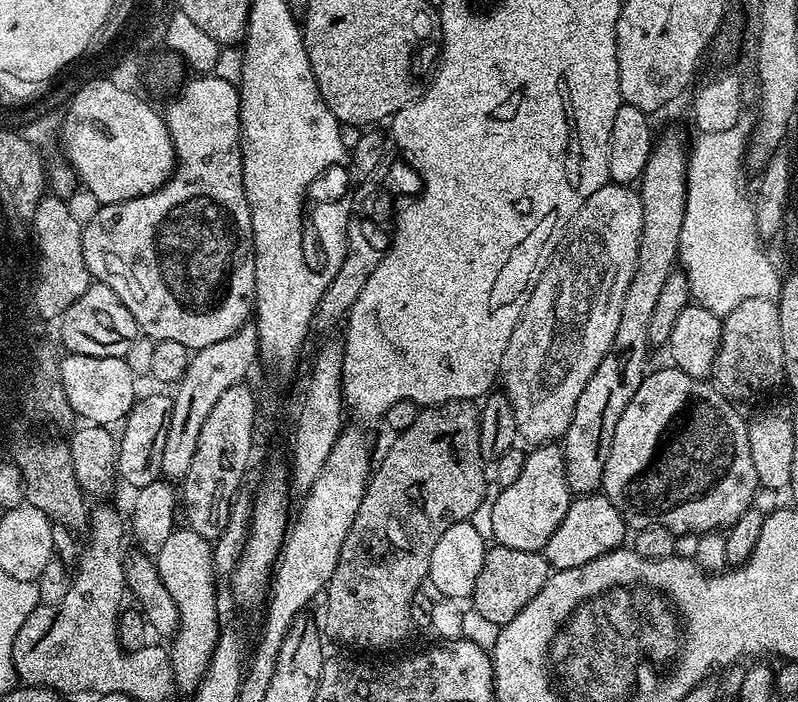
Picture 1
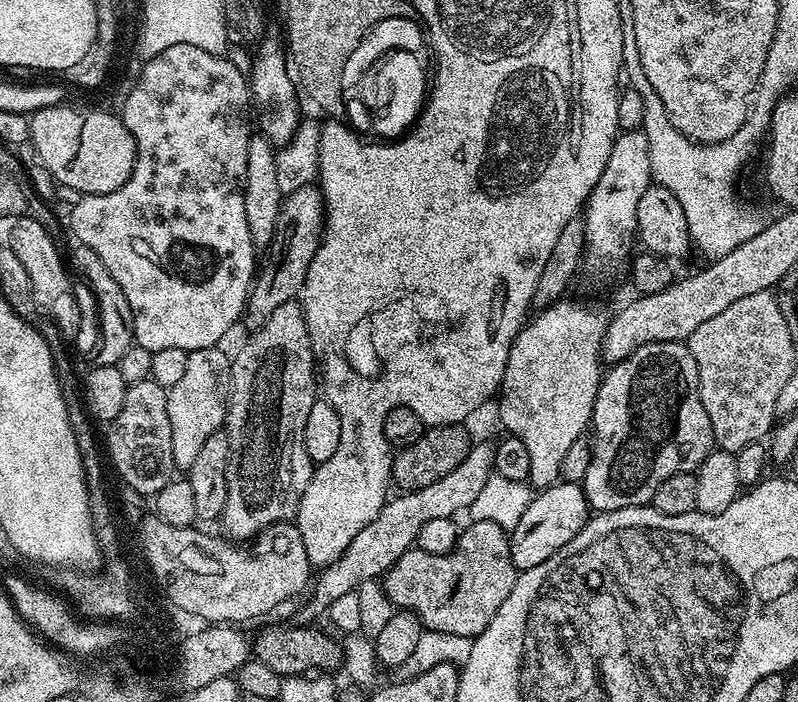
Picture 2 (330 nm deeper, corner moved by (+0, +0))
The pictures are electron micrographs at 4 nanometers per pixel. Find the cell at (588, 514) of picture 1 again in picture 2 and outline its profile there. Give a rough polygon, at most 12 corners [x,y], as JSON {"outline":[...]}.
{"outline":[[580,484],[537,491],[510,529],[517,570],[553,556],[590,518]]}

